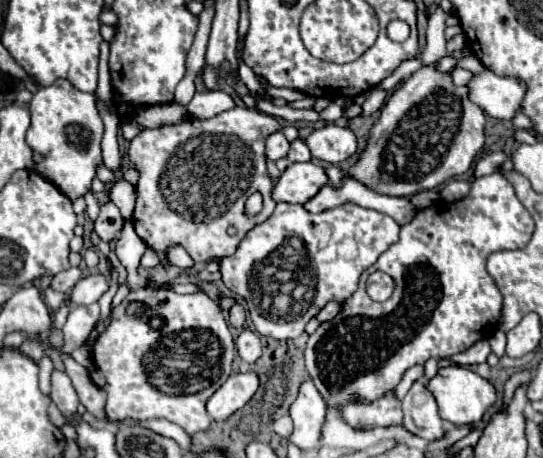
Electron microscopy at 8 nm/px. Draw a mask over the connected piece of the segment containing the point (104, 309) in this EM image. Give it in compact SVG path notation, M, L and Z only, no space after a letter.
M111 266L111 280L110 281L110 288L108 291L102 296L102 298L99 300L99 305L100 305L100 318L97 323L97 325L102 322L106 317L109 316L110 311L111 311L111 302L116 294L119 284L116 281L117 279L117 272L115 271L115 276L112 273L114 271L114 268Z

